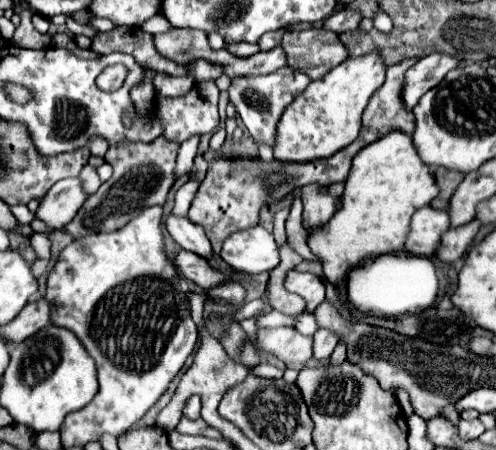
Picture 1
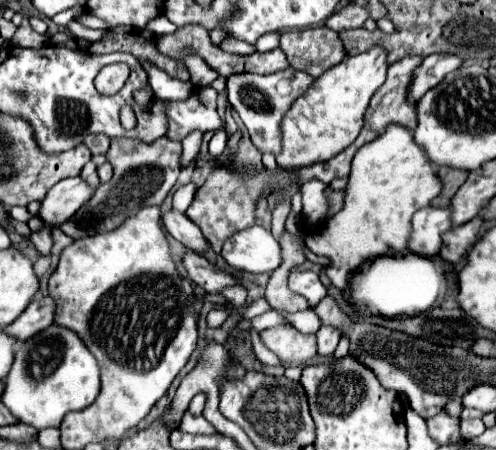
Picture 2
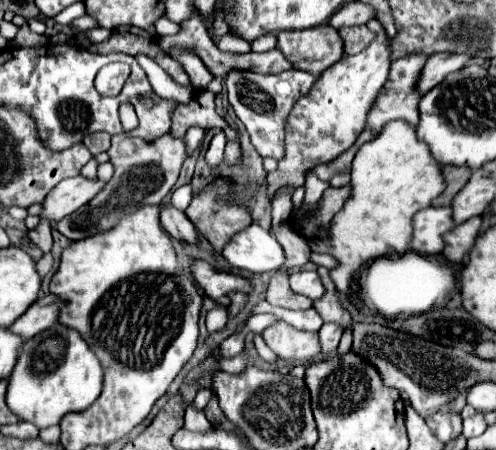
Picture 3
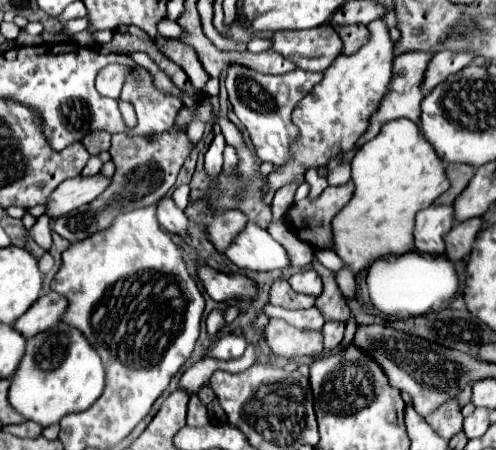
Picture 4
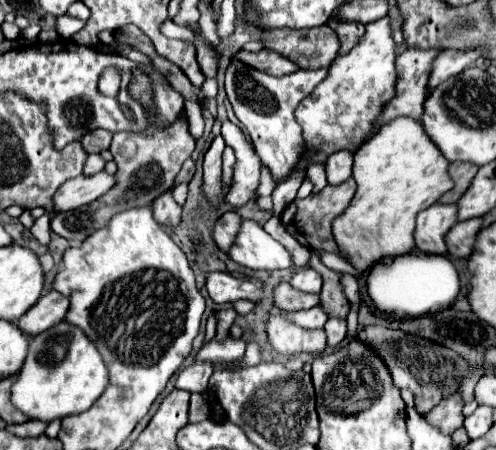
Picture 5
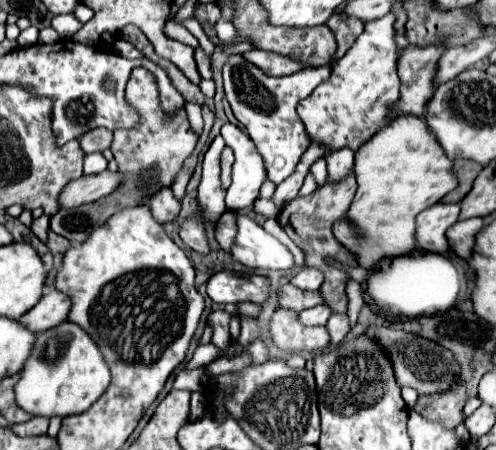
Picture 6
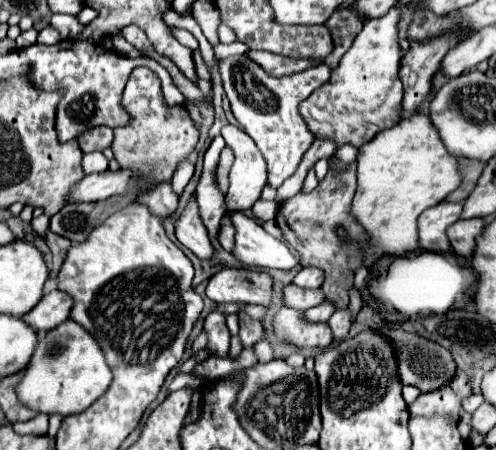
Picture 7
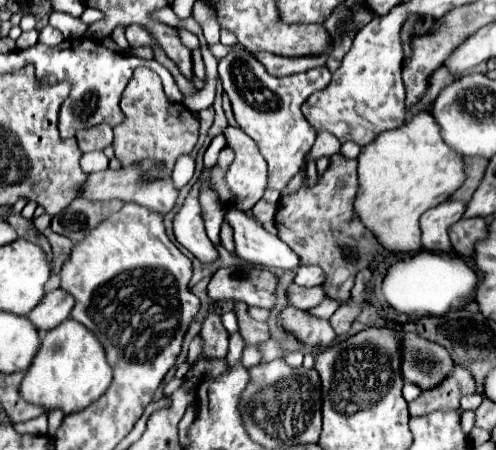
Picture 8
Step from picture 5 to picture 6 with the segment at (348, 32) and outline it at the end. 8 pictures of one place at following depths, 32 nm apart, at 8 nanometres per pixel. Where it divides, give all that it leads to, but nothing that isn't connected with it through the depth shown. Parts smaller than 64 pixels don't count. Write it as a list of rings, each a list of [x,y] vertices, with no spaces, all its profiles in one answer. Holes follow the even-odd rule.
[[[334,14],[326,24],[330,26],[332,32],[336,32],[336,38],[338,38],[338,54],[334,56],[334,60],[342,58],[344,52],[348,52],[352,48],[352,44],[364,30],[360,20],[350,20],[348,16],[342,16],[342,14]]]

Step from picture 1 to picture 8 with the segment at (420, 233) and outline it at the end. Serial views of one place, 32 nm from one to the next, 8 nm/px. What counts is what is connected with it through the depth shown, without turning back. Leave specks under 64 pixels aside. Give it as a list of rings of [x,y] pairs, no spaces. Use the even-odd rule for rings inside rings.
[[[446,200],[436,208],[430,208],[420,218],[422,230],[422,248],[430,252],[452,252],[452,244],[448,240],[448,228],[456,224],[466,210],[464,202]]]

